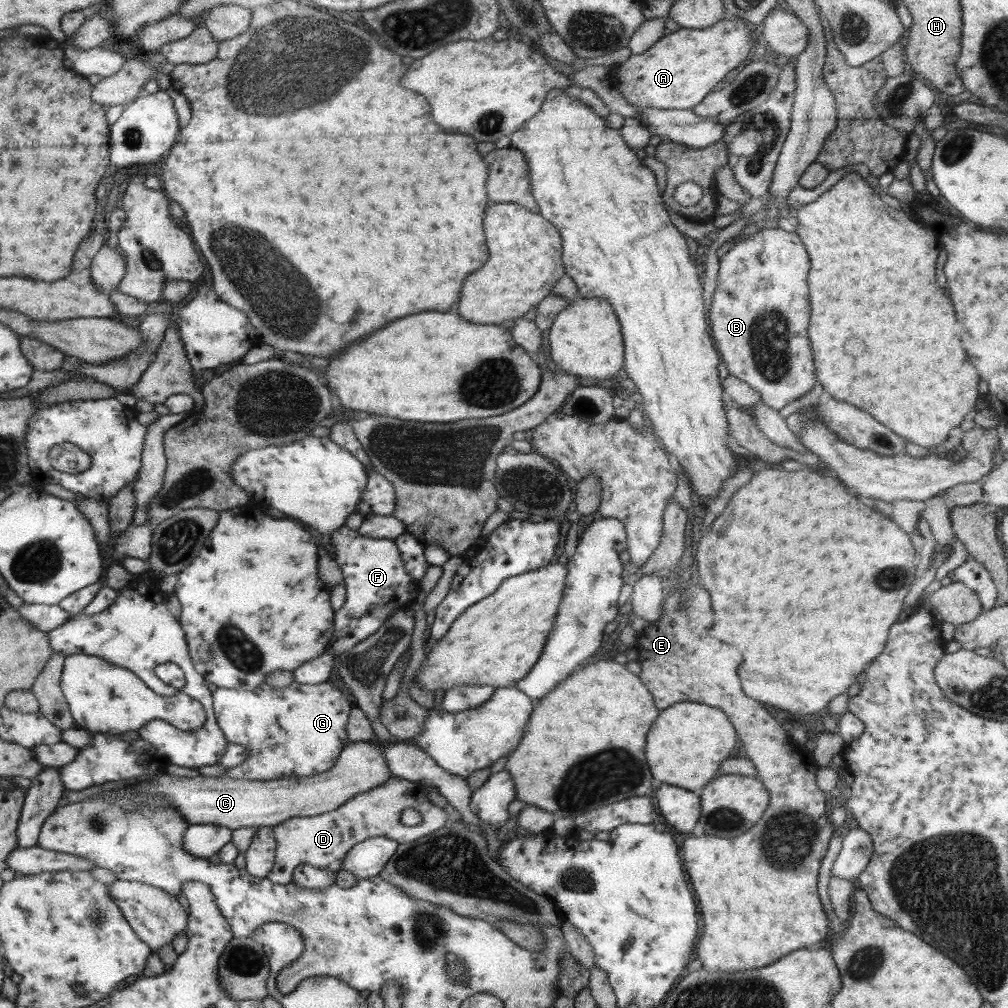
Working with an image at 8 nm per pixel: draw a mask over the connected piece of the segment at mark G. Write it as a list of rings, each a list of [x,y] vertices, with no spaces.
[[[294,681],[286,688],[274,688],[263,682],[252,691],[217,688],[212,694],[213,711],[227,741],[244,745],[249,750],[249,755],[242,764],[230,768],[220,777],[265,781],[312,776],[334,766],[344,748],[344,740],[348,739],[345,726],[348,724],[350,701],[338,687],[328,681],[318,684],[300,684]]]

